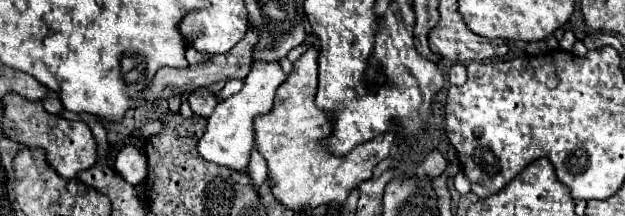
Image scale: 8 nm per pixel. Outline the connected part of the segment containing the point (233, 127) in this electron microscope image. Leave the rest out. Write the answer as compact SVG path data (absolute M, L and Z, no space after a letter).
M256 61L248 73L248 77L244 79L244 87L240 93L228 97L226 101L220 101L214 109L214 113L208 117L208 125L206 131L202 135L202 139L198 141L198 153L216 163L216 165L224 165L232 171L244 171L254 147L254 129L252 129L252 121L256 115L268 113L272 109L274 103L274 93L276 89L286 81L286 75L282 73L278 63L260 63Z

